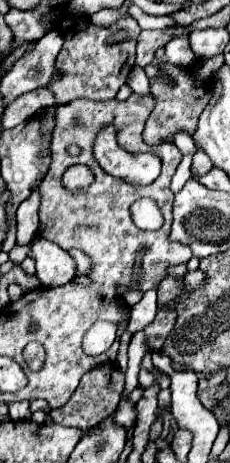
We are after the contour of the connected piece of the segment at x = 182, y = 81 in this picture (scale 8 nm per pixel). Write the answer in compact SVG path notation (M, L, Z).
M162 62L160 70L162 70L162 74L172 76L174 82L168 84L168 82L160 82L156 78L150 78L150 94L156 98L156 108L150 114L150 118L146 122L146 128L142 132L142 138L148 146L170 142L174 138L174 134L178 134L178 132L188 132L190 136L194 136L198 118L200 118L200 114L204 112L204 108L208 106L208 102L212 98L214 80L210 78L206 82L198 82L194 68L180 68L180 66Z

